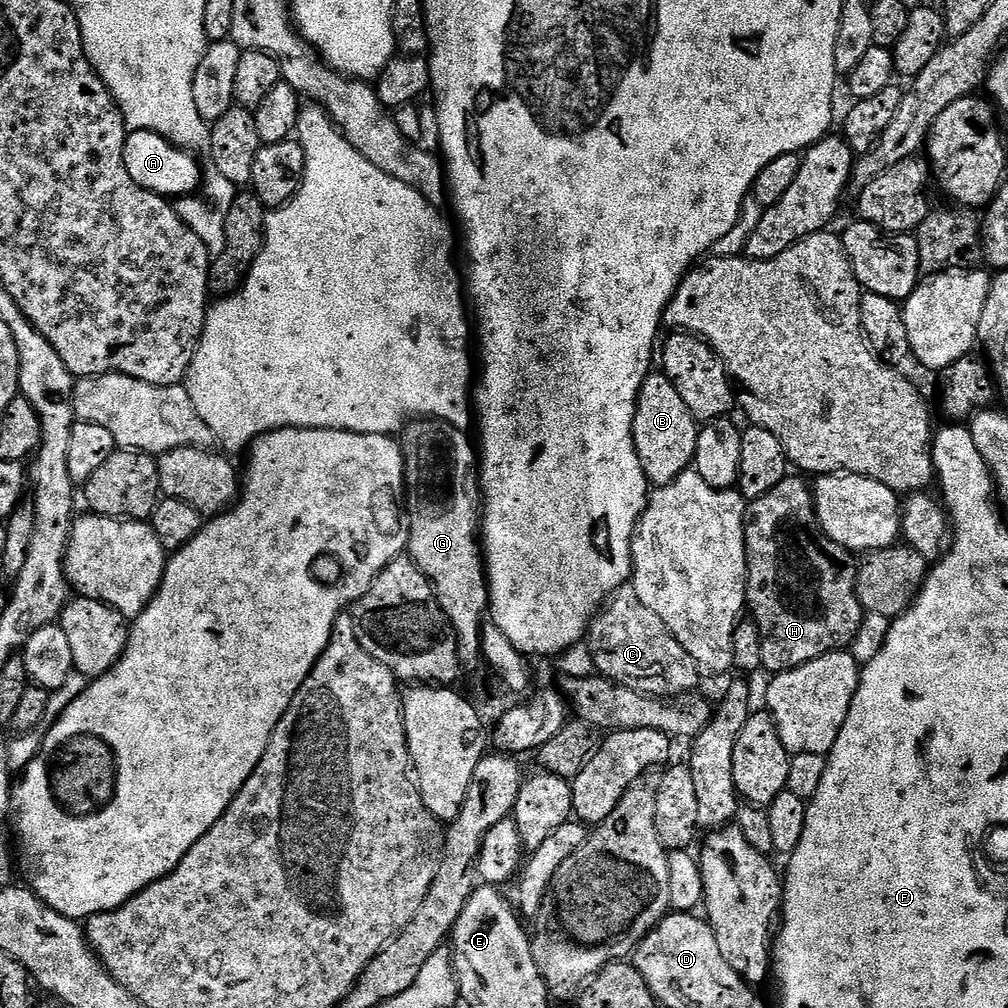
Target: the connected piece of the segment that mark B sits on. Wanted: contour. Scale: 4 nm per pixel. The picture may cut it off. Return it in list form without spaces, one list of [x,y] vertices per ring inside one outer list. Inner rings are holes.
[[[650,374],[644,380],[640,397],[636,400],[632,437],[642,470],[653,485],[674,482],[674,478],[693,467],[698,442],[698,421],[690,414],[686,402],[682,402],[682,394],[678,394],[667,376]]]

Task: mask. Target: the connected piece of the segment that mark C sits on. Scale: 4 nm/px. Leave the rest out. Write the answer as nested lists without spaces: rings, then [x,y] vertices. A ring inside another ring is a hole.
[[[631,586],[620,588],[603,605],[602,610],[596,613],[596,617],[588,626],[587,644],[589,650],[596,655],[595,671],[605,680],[613,680],[615,684],[621,684],[635,692],[642,692],[645,696],[657,698],[680,698],[695,689],[692,687],[695,686],[696,675],[698,675],[696,665],[693,664],[681,644],[670,634],[666,622],[662,622],[662,618],[658,618],[654,610],[650,610],[639,600],[636,591]]]

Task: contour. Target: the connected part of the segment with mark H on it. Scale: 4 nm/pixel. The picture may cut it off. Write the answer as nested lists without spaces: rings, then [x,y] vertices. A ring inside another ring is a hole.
[[[792,474],[774,490],[762,494],[758,499],[747,505],[744,514],[744,541],[748,551],[748,599],[747,611],[752,611],[751,619],[760,629],[760,663],[763,671],[768,674],[788,672],[799,664],[810,662],[814,658],[824,656],[828,652],[835,652],[851,645],[860,623],[865,618],[865,611],[856,596],[855,567],[848,565],[850,553],[841,544],[835,544],[827,539],[824,548],[792,548],[792,552],[780,552],[776,556],[776,548],[784,548],[780,544],[780,528],[792,536],[792,528],[800,528],[800,524],[807,524],[812,528],[814,524],[814,505],[812,502],[812,488],[799,475]],[[776,560],[784,564],[784,560],[808,560],[808,568],[776,568]]]

